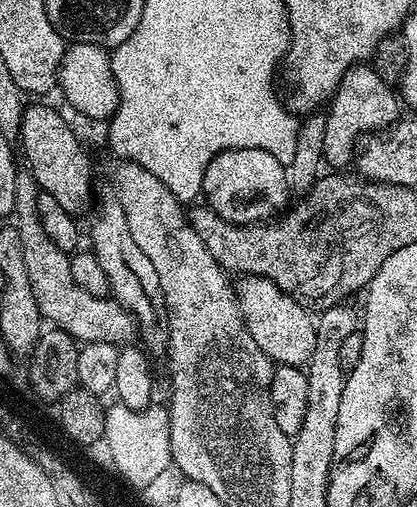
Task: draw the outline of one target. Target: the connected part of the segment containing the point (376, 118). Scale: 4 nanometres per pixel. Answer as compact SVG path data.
M368 63L355 64L347 70L347 74L343 74L343 78L339 82L339 86L335 89L331 99L328 101L327 109L324 113L326 129L323 137L324 163L333 167L333 170L345 170L345 168L354 163L355 153L358 151L359 145L364 137L380 132L396 124L399 119L397 113L397 104L399 105L399 96L396 91L387 82L383 82L383 78L379 78L379 74L375 74L375 70Z

